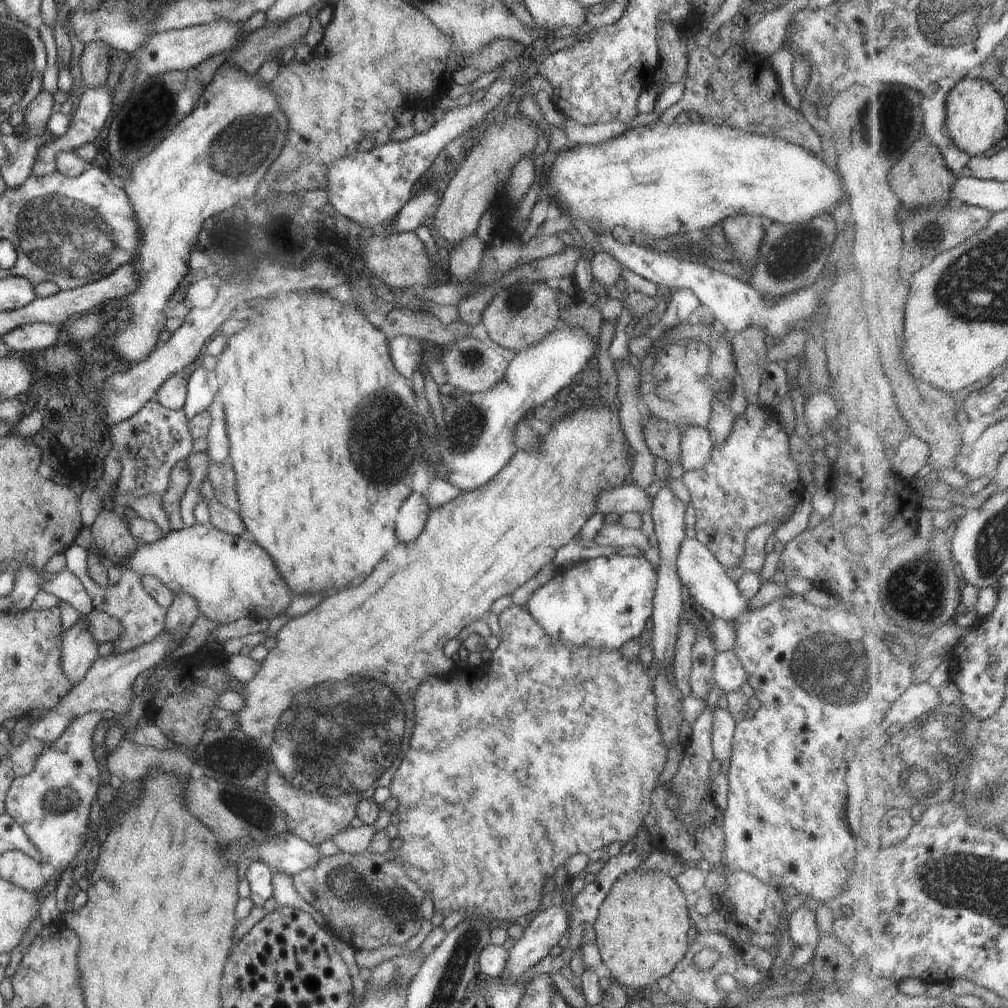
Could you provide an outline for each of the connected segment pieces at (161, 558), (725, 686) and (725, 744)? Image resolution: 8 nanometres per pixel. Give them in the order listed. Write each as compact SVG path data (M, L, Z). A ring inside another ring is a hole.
M195 522L194 525L184 526L182 529L169 530L165 536L157 539L155 542L138 545L137 548L130 554L130 560L125 559L120 566L121 570L131 570L135 574L138 574L140 577L149 575L159 579L174 595L189 595L192 596L192 599L198 604L198 611L205 618L208 618L211 622L217 625L226 625L227 623L236 621L241 617L261 617L265 616L268 621L273 617L281 614L289 606L291 602L291 592L287 588L287 585L284 583L284 580L281 578L281 575L278 573L276 566L272 562L272 558L265 552L257 543L248 542L242 540L239 537L231 536L226 532L221 532L216 528L213 528L209 525L202 525Z
M721 651L713 657L711 677L713 684L728 693L746 682L746 674L733 651Z
M713 707L710 745L713 758L720 763L730 757L736 722L727 709Z

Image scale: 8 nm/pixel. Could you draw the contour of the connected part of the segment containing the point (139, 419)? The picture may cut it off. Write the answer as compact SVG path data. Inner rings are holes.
M150 399L129 418L117 421L111 428L111 442L121 465L115 494L129 493L136 497L149 493L163 494L171 467L191 452L192 441L182 409L171 410Z

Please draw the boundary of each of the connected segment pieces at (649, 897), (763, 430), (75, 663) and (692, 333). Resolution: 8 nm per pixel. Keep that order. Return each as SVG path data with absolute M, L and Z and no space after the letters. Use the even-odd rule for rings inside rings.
M633 870L620 874L601 901L598 915L592 924L596 936L594 943L599 949L602 962L609 969L609 979L620 985L639 989L655 983L659 977L671 972L688 947L686 934L691 925L687 915L688 903L688 897L683 894L675 879L663 871Z
M747 403L745 410L734 416L729 434L718 445L712 445L708 459L701 468L686 470L681 480L689 491L689 500L695 515L695 538L703 543L728 570L735 567L745 551L746 534L752 528L769 521L790 516L801 500L804 486L797 477L798 462L792 461L788 434L779 426L777 413L757 404Z
M78 616L73 625L64 632L60 648L60 665L63 674L75 686L98 657L98 644L93 640L86 627L85 617Z
M685 321L663 332L647 348L647 356L641 362L639 395L647 406L647 418L663 420L674 424L675 428L699 425L705 428L711 416L711 403L714 400L727 402L736 381L732 362L730 333L712 332L711 324Z

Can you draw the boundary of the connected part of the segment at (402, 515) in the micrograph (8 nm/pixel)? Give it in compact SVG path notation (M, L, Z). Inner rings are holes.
M412 492L400 504L396 514L394 533L401 542L411 542L421 532L428 517L427 501L420 492Z

